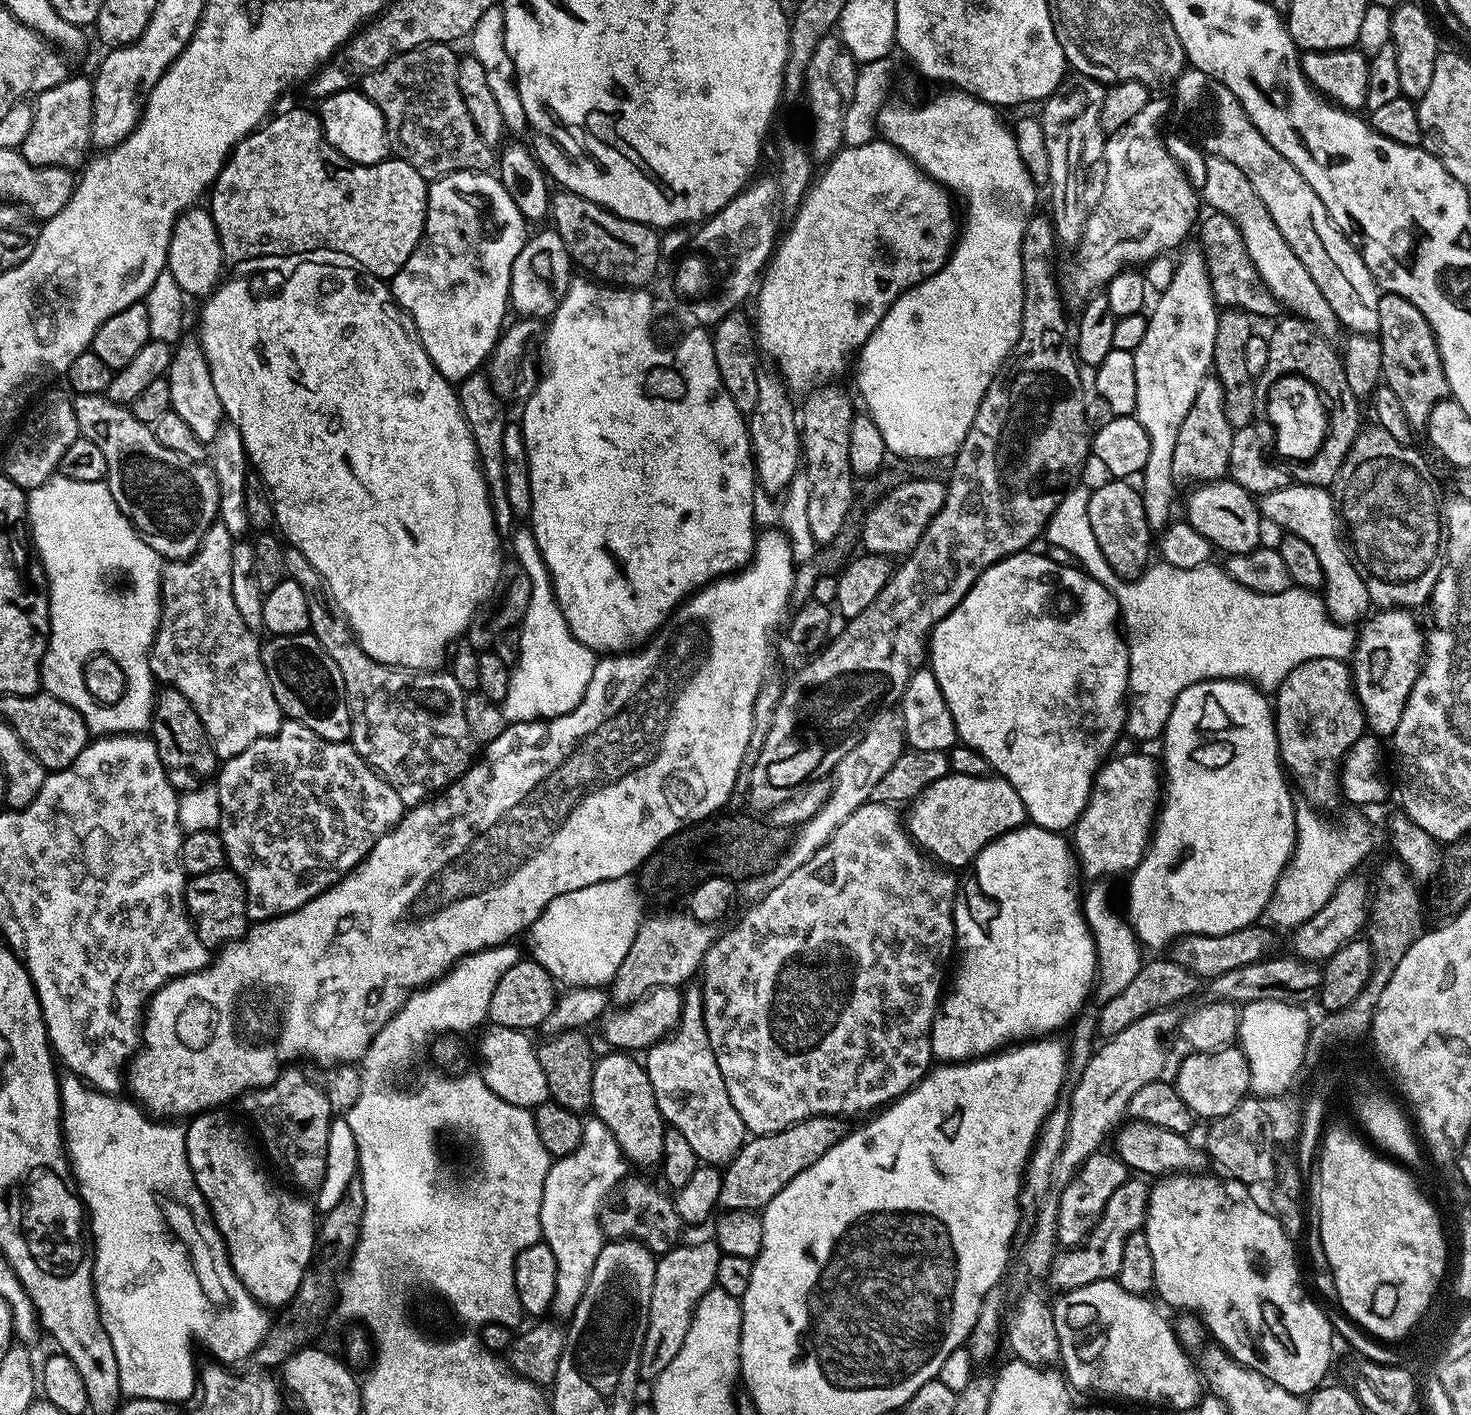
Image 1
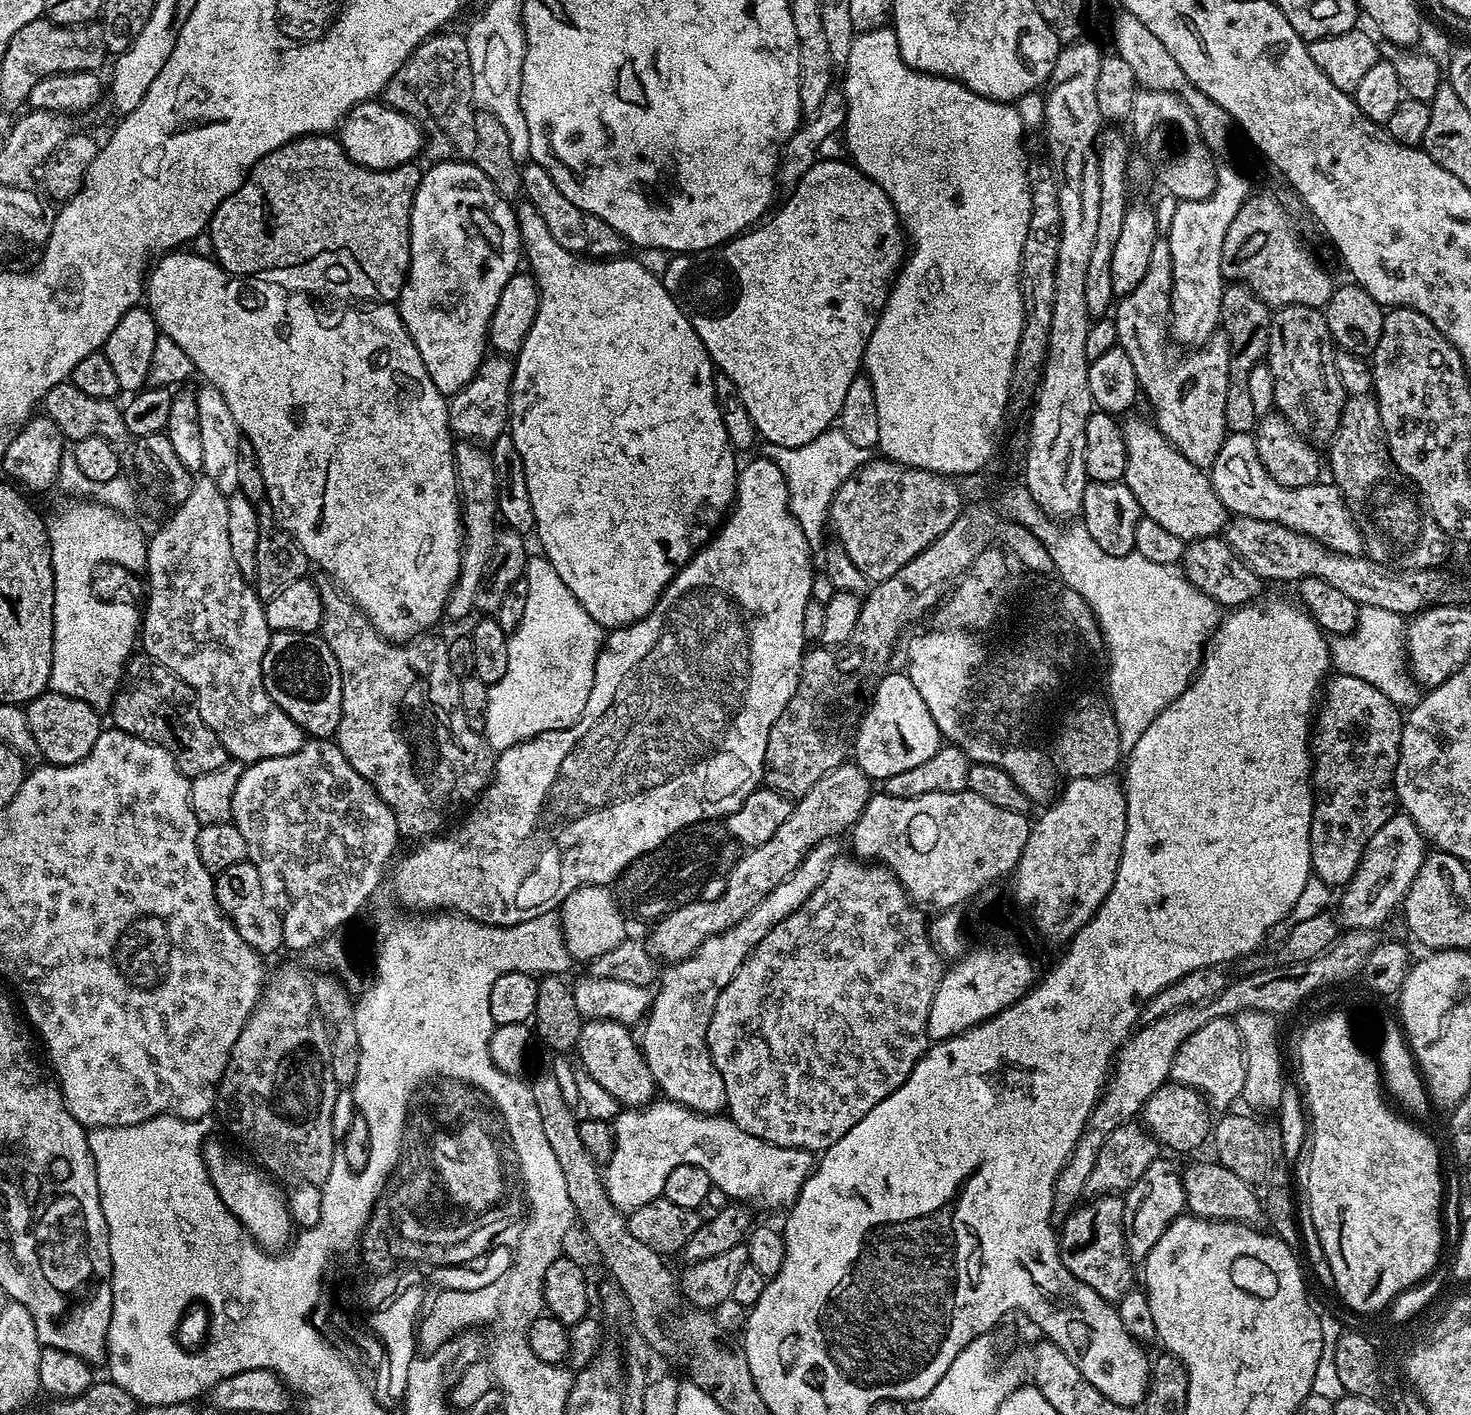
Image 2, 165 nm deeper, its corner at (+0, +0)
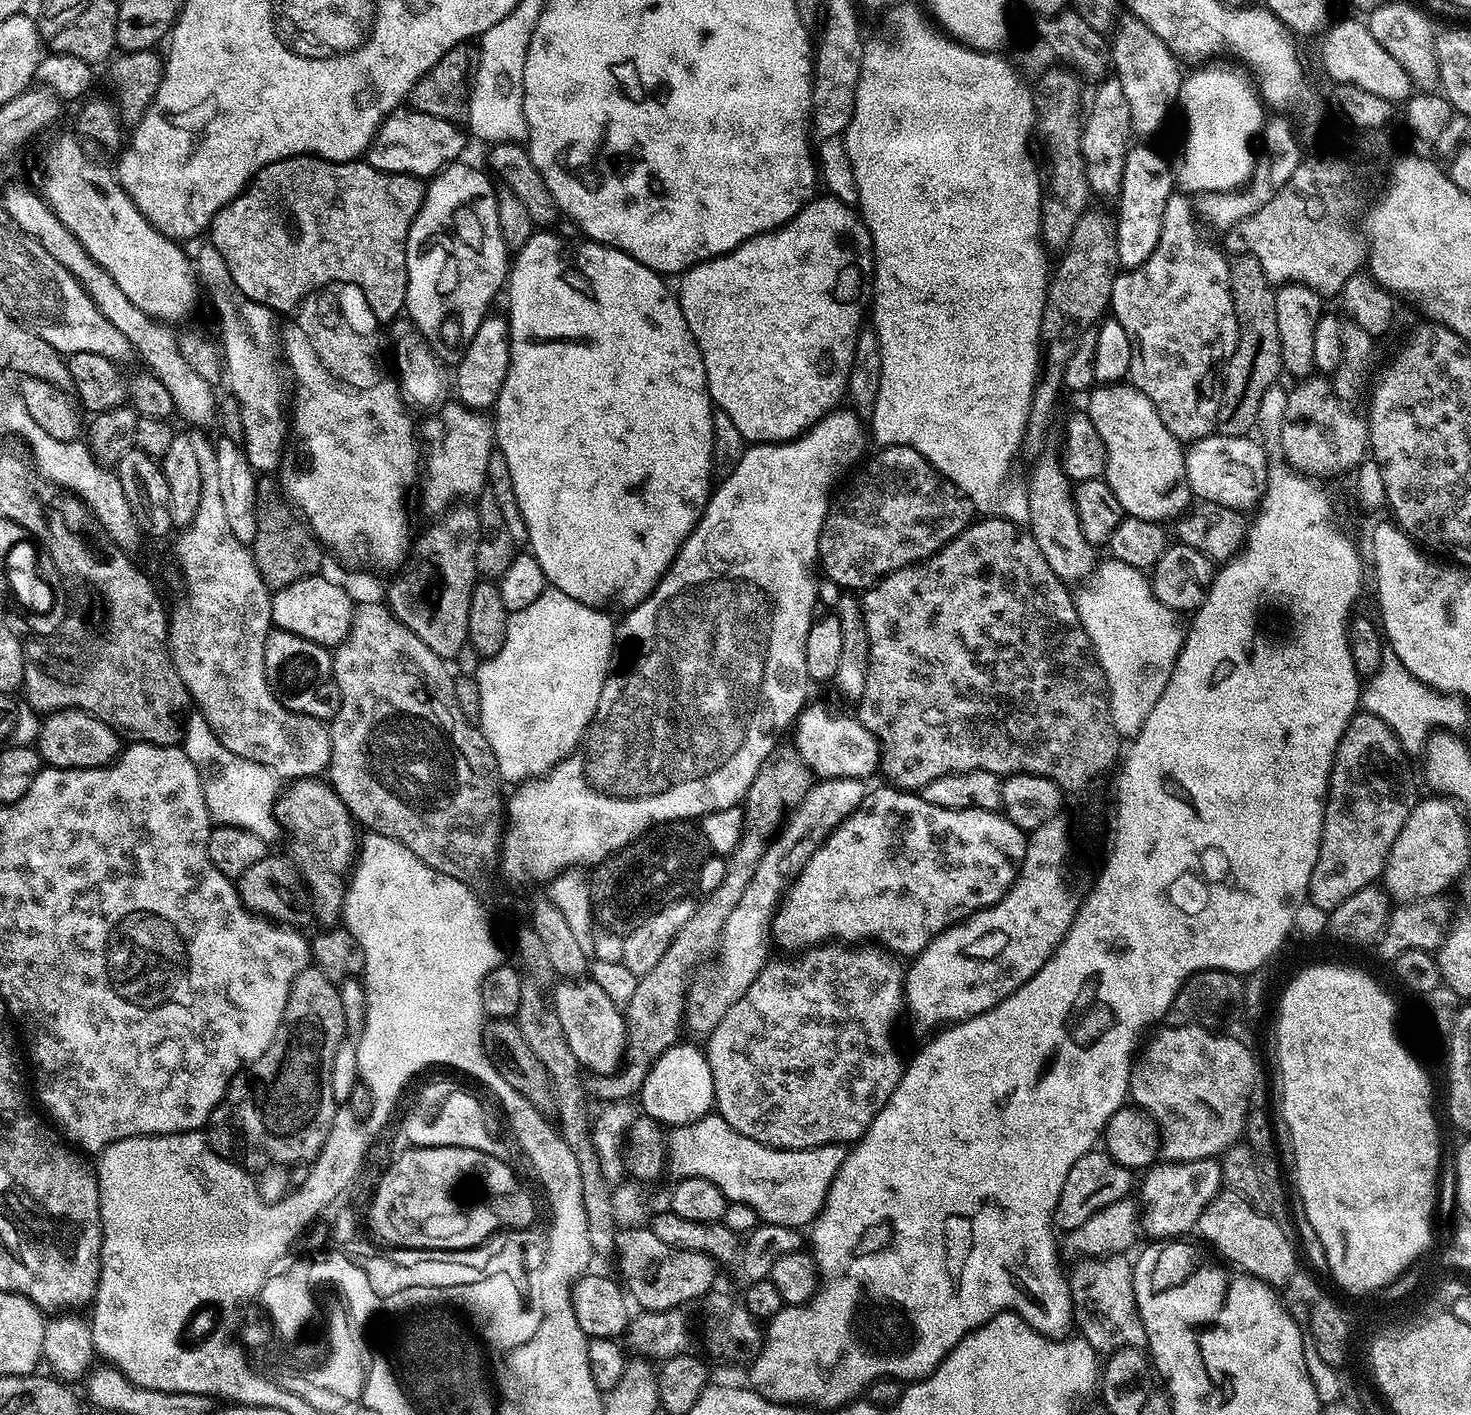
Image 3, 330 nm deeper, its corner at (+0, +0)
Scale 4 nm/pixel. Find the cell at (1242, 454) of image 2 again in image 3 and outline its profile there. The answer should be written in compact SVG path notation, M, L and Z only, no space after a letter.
M1251 435L1207 436L1187 449L1184 461L1188 485L1197 501L1237 510L1255 509L1263 501L1269 482L1270 457Z

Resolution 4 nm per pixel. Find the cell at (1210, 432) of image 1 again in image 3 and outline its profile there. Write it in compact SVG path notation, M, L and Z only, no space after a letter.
M1174 194L1166 202L1166 210L1162 214L1162 234L1158 238L1158 246L1154 246L1154 254L1150 254L1150 258L1146 258L1146 262L1142 262L1140 268L1134 268L1131 270L1124 270L1117 275L1113 282L1113 292L1112 301L1110 305L1111 315L1116 321L1122 326L1122 330L1126 330L1128 335L1132 337L1132 365L1128 371L1130 377L1130 383L1132 387L1137 388L1142 394L1146 394L1146 398L1150 398L1150 402L1154 406L1154 410L1158 410L1158 418L1162 418L1162 426L1166 426L1166 430L1170 430L1170 434L1174 434L1174 438L1181 442L1195 442L1198 440L1205 440L1207 436L1213 435L1216 426L1216 415L1218 414L1218 406L1220 405L1220 390L1222 387L1222 369L1225 364L1227 364L1228 359L1234 354L1236 349L1236 339L1238 338L1238 322L1236 321L1236 315L1234 314L1234 298L1232 297L1232 287L1230 286L1230 264L1226 259L1225 253L1223 251L1217 250L1214 252L1212 249L1207 248L1206 245L1200 241L1200 234L1196 230L1196 220L1198 221L1197 215L1194 213L1194 204L1189 197L1184 194Z

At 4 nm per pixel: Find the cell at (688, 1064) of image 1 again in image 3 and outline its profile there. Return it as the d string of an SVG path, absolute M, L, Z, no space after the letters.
M854 778L823 779L815 783L799 807L792 810L766 854L762 856L754 876L750 878L750 886L746 886L746 894L742 894L738 906L734 906L734 911L730 913L730 918L726 918L726 926L715 953L716 961L713 964L705 963L691 977L684 998L682 1024L685 1029L689 1028L700 1038L707 1038L718 1026L718 1022L722 1022L726 1010L730 1010L730 1006L734 1006L734 1002L746 994L754 978L758 978L770 959L768 944L770 945L772 934L772 920L786 889L795 882L813 854L824 844L825 838L863 802L866 795L864 786L864 780Z

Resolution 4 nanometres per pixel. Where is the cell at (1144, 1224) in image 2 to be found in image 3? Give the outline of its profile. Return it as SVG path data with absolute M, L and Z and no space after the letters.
M1215 1159L1157 1162L1143 1176L1144 1185L1138 1195L1138 1224L1143 1235L1145 1232L1156 1242L1183 1237L1183 1232L1191 1233L1202 1210L1222 1188L1220 1166Z

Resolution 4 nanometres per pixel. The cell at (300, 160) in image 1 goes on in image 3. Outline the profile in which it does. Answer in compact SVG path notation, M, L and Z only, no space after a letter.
M291 156L265 166L239 196L235 196L225 208L218 210L218 214L212 219L210 225L210 243L220 251L222 258L226 258L226 266L230 266L230 275L234 278L234 282L238 282L238 290L242 290L242 294L246 294L246 298L264 304L277 313L288 311L291 313L308 293L331 285L333 282L339 282L341 285L357 284L364 291L364 300L368 303L369 310L378 319L392 322L405 311L408 303L406 246L408 245L410 226L416 215L420 213L420 207L424 204L425 191L426 184L421 177L410 176L407 172L383 172L370 166L363 159L334 162L333 160L323 160L320 156Z

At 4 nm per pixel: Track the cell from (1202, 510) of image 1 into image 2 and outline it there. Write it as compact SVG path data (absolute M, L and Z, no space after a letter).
M1129 415L1128 421L1123 421L1124 441L1126 442L1126 470L1124 471L1123 483L1134 494L1141 513L1147 519L1158 522L1158 526L1170 530L1170 534L1178 534L1186 542L1206 539L1208 536L1216 536L1223 533L1229 519L1230 513L1224 507L1224 503L1218 498L1218 494L1212 489L1209 473L1205 469L1194 466L1182 454L1168 443L1155 423L1139 420L1138 417Z

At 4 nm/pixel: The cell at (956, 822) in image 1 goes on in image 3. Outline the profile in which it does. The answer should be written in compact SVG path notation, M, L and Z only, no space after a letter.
M895 786L883 787L876 788L873 792L871 789L865 795L863 802L825 838L824 844L813 854L795 882L787 889L772 920L771 939L775 943L777 940L782 947L792 948L796 944L804 946L809 942L828 942L835 938L844 940L848 938L850 940L847 941L850 942L859 941L856 940L858 938L862 938L861 940L869 938L878 941L883 947L901 957L912 958L917 952L921 952L939 932L944 932L952 925L959 924L961 920L968 919L980 908L991 908L993 904L998 903L1008 892L1009 886L1016 881L1020 864L1024 861L1024 851L1028 841L1026 833L1018 826L1014 826L1014 822L1010 822L999 811L987 812L981 808L943 808L926 802L919 794L913 794L911 791L901 790Z

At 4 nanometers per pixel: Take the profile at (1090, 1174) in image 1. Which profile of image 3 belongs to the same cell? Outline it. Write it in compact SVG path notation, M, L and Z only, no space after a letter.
M1124 1254L1080 1258L1072 1272L1070 1268L1067 1273L1078 1332L1080 1328L1079 1335L1100 1354L1135 1345L1136 1339L1139 1341L1142 1336L1140 1321L1136 1315L1136 1295L1132 1281L1134 1264L1128 1258Z

